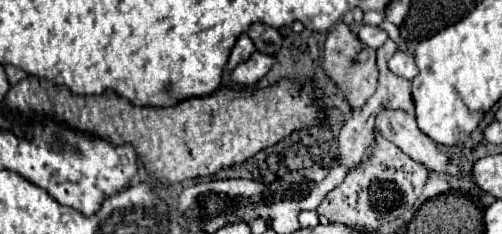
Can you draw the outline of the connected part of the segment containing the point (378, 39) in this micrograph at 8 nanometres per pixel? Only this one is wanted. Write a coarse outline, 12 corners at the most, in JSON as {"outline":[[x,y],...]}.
{"outline":[[363,25],[357,39],[365,47],[379,49],[387,41],[379,27]]}

